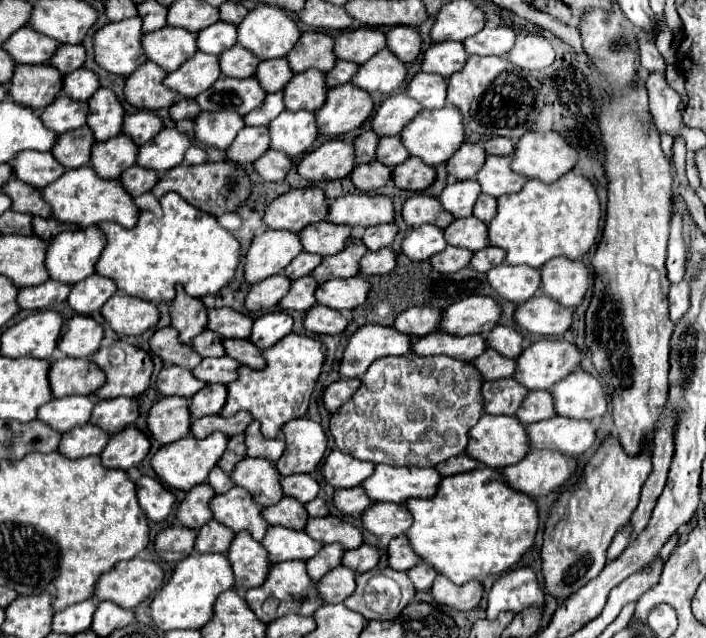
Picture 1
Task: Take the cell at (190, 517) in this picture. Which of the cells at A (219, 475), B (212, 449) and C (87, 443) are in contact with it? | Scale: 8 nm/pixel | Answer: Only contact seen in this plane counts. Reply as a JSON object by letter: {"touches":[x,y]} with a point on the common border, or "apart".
{"A":{"touches":[211,487]},"B":{"touches":[196,485]},"C":"apart"}

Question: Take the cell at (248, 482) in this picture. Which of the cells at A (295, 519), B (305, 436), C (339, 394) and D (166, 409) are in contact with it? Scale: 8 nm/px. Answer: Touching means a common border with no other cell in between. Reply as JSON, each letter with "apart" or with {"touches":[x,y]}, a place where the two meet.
{"A":{"touches":[274,503]},"B":{"touches":[277,470]},"C":"apart","D":"apart"}

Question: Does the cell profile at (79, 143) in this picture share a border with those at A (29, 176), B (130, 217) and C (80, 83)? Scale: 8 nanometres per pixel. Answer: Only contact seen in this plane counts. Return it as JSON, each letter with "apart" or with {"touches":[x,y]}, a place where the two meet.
{"A":{"touches":[58,161]},"B":{"touches":[79,166]},"C":"apart"}

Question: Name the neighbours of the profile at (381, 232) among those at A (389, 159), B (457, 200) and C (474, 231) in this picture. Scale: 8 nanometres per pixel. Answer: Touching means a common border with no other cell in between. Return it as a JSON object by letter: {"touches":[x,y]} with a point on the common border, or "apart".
{"A":"apart","B":"apart","C":"apart"}

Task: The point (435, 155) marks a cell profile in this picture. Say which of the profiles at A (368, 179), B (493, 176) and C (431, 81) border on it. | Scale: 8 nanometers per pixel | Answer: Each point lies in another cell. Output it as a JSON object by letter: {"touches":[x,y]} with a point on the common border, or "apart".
{"A":"apart","B":"apart","C":{"touches":[435,108]}}

